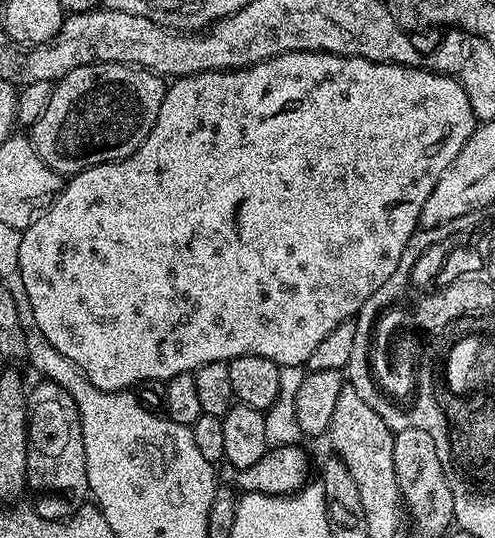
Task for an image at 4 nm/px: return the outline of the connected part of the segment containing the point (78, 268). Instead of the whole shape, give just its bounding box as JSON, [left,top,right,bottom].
[18,52,478,392]

